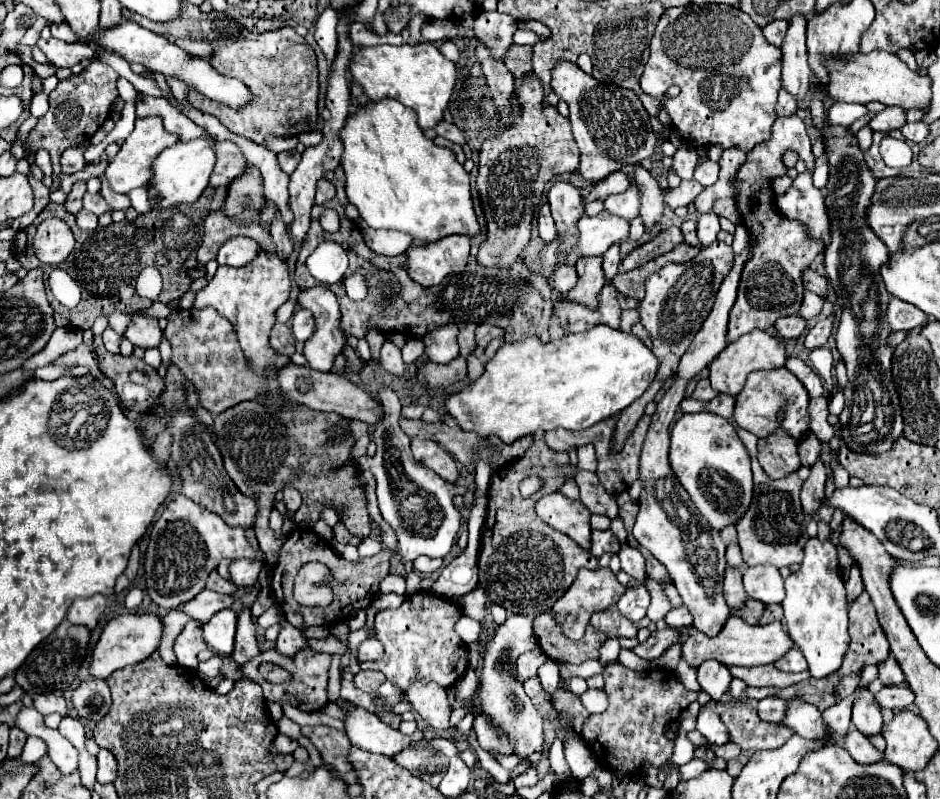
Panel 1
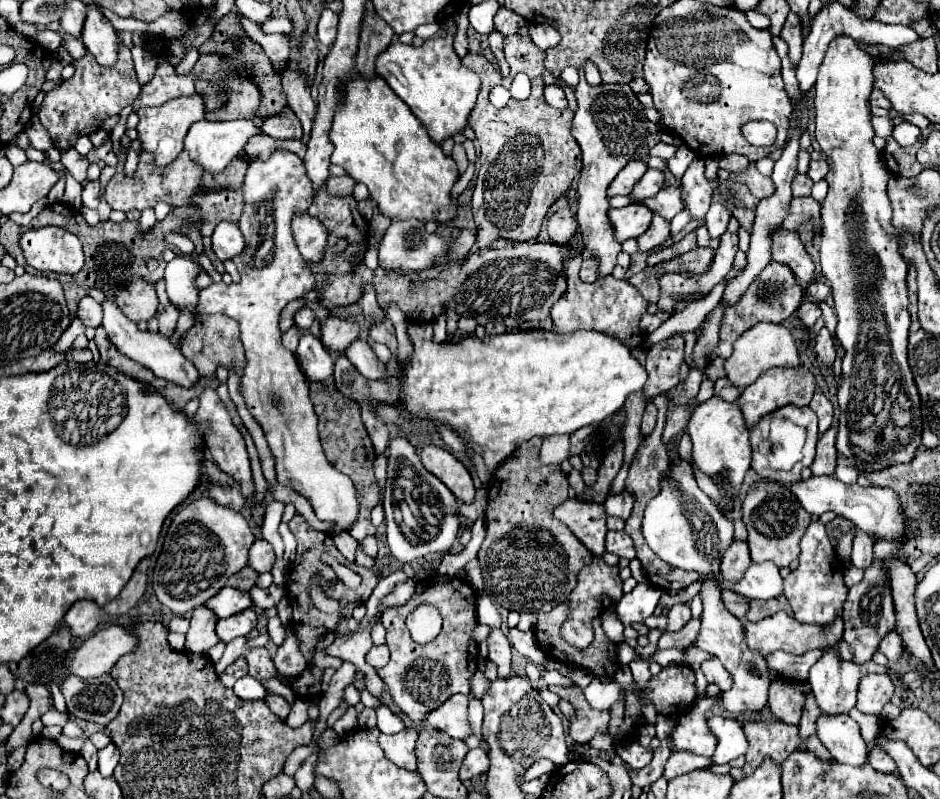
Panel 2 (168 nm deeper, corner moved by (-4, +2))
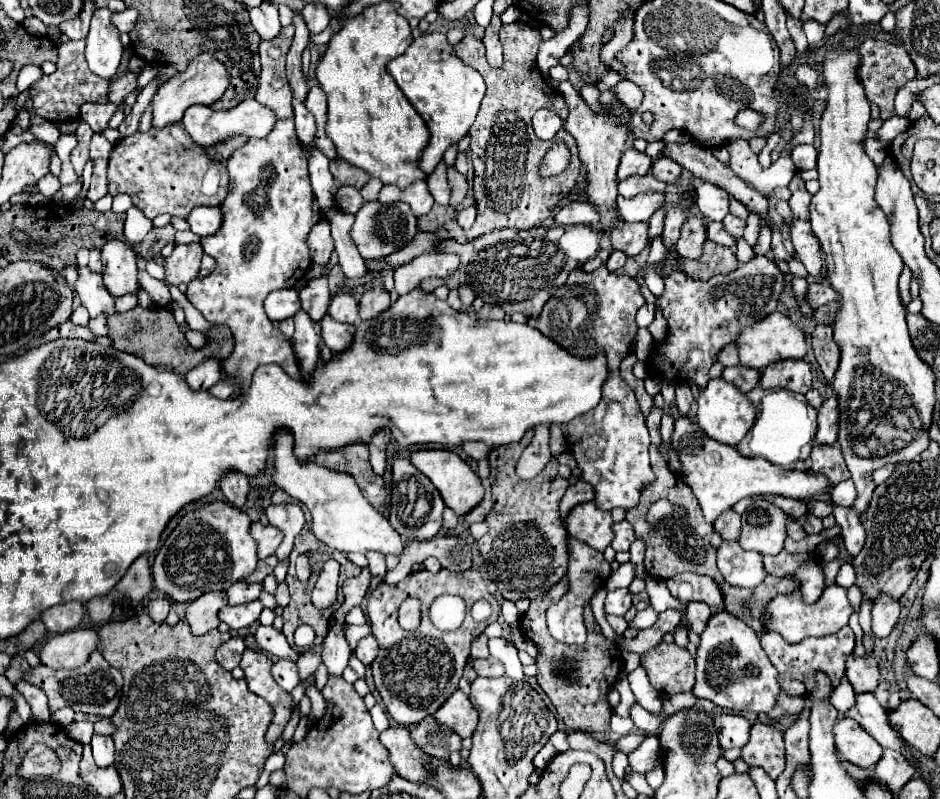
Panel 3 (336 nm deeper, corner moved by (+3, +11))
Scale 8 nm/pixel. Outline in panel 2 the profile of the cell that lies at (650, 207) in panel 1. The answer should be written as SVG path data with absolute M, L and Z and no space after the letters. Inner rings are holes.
M654 213L650 229L642 237L638 237L638 247L640 251L650 251L668 241L668 237L670 237L670 221L662 221L662 217Z

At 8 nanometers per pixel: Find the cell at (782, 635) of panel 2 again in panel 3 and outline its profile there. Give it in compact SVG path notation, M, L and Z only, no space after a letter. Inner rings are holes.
M833 584L823 590L823 596L815 604L803 604L799 600L799 592L791 594L779 594L777 598L767 604L767 628L769 632L779 632L787 642L801 642L807 636L827 636L839 632L843 626L847 626L849 616L853 614L853 606L847 598L847 588Z

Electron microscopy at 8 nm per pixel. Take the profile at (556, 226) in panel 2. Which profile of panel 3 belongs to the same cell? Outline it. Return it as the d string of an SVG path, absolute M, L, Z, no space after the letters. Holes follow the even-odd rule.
M583 200L569 202L555 214L555 224L559 226L573 226L573 224L599 224L599 212L595 212L595 206Z

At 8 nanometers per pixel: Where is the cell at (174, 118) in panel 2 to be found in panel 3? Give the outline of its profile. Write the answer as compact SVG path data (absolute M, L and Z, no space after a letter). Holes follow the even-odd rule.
M197 54L185 72L173 76L163 86L159 86L157 94L153 96L153 126L163 128L167 124L179 122L183 118L183 112L193 104L215 104L229 86L229 72L227 68L213 56L213 54Z

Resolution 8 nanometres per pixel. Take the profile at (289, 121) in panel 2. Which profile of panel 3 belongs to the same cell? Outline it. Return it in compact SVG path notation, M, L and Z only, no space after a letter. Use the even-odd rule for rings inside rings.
M291 24L281 28L281 34L275 40L259 44L263 70L259 76L259 88L255 100L261 102L263 106L269 106L279 120L293 118L291 88L287 84L287 74L285 74L285 56L289 52L293 34L295 26Z

